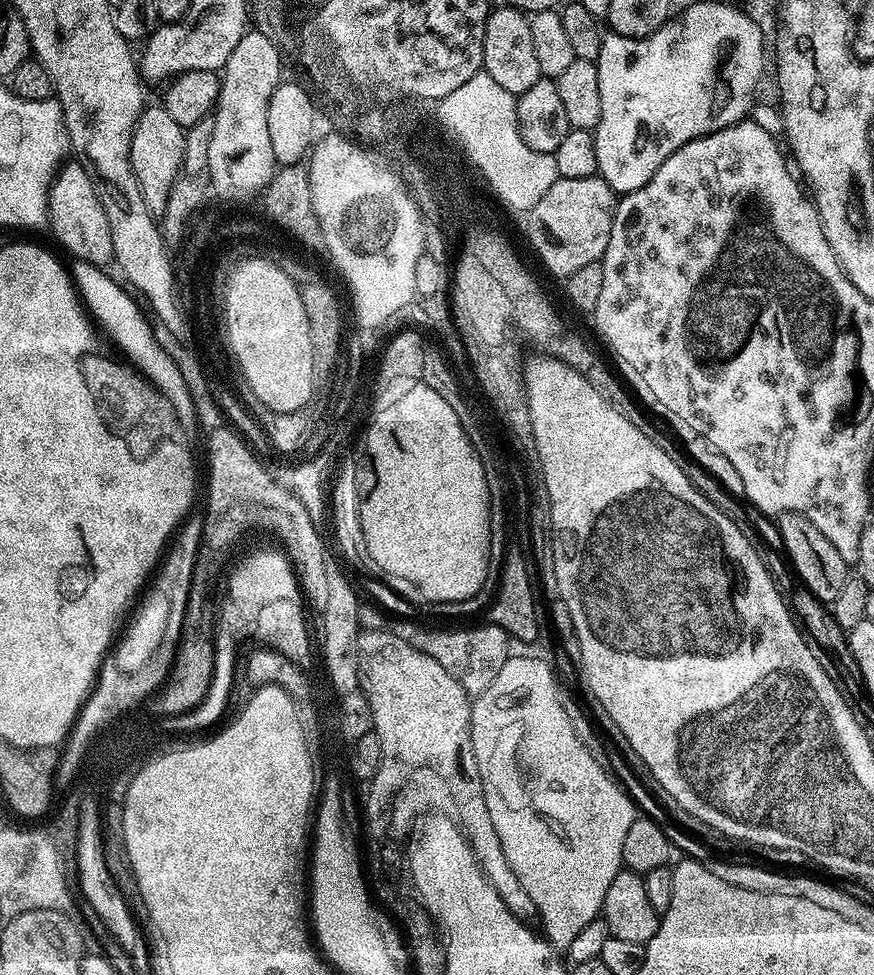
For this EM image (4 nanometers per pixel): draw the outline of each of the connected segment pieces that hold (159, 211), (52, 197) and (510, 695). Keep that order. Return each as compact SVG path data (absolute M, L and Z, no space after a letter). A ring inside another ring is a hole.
M162 106L145 107L136 120L128 157L134 170L134 178L142 190L146 210L150 210L153 218L160 218L166 210L171 187L183 166L185 131L182 126L178 126L178 122L174 122L174 118L170 118L170 114Z
M65 163L53 176L48 190L48 224L56 235L57 242L69 252L69 257L101 266L107 265L107 260L109 263L113 259L110 222L106 222L106 210L102 210L102 202L98 198L96 188L92 185L92 174L83 163L68 165Z
M525 654L522 658L508 659L498 670L498 678L490 682L490 686L481 696L472 700L472 745L474 746L474 758L478 762L478 774L482 778L482 790L486 798L486 806L490 810L490 822L494 822L494 830L498 839L502 841L502 850L506 854L506 862L510 862L510 870L518 874L518 882L536 907L538 920L544 923L543 935L557 950L567 950L570 942L592 920L597 919L604 911L606 902L606 890L610 890L610 882L622 870L624 859L622 858L622 842L626 839L626 833L635 822L638 809L632 805L632 800L608 777L608 772L596 761L596 756L580 741L564 704L560 701L560 692L556 689L556 676L552 668L544 660L535 660L532 654Z

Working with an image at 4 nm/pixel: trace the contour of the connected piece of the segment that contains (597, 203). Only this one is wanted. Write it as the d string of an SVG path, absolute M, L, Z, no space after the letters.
M599 175L565 180L558 178L550 190L538 198L536 205L526 213L528 240L550 275L566 278L574 274L574 270L582 270L582 266L603 261L606 242L610 242L616 201L612 188Z

